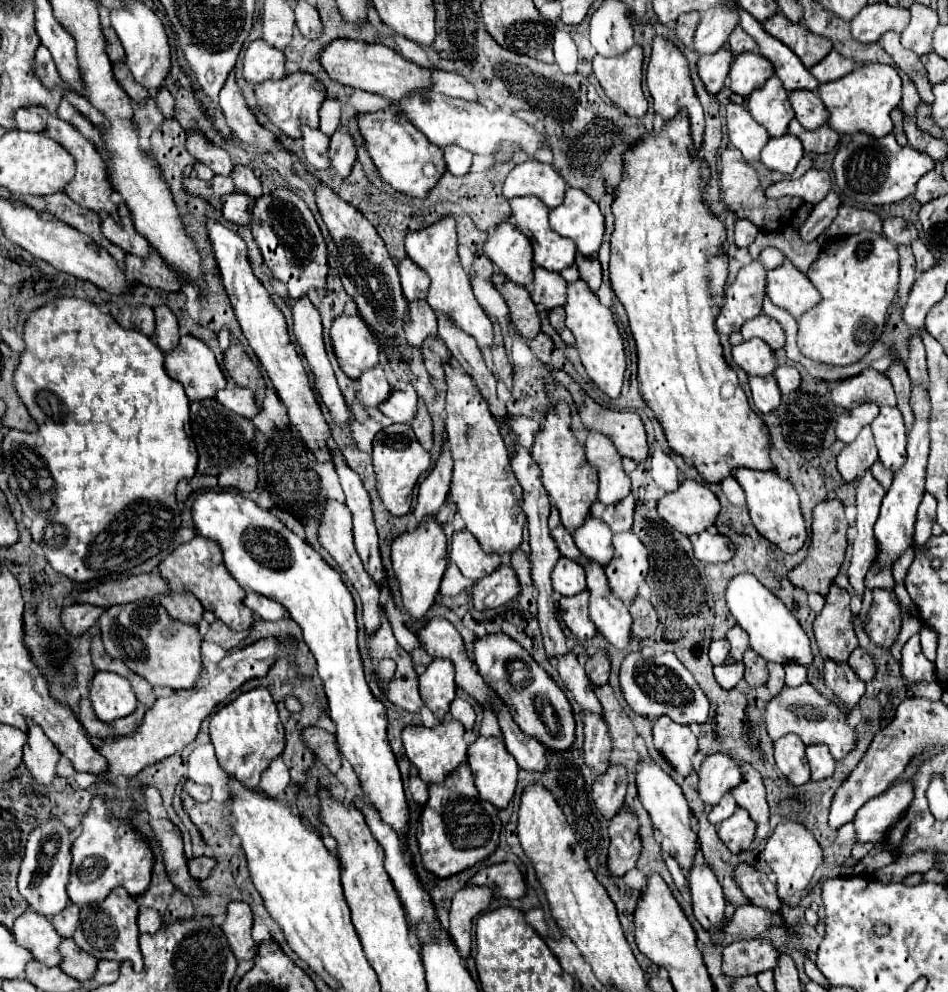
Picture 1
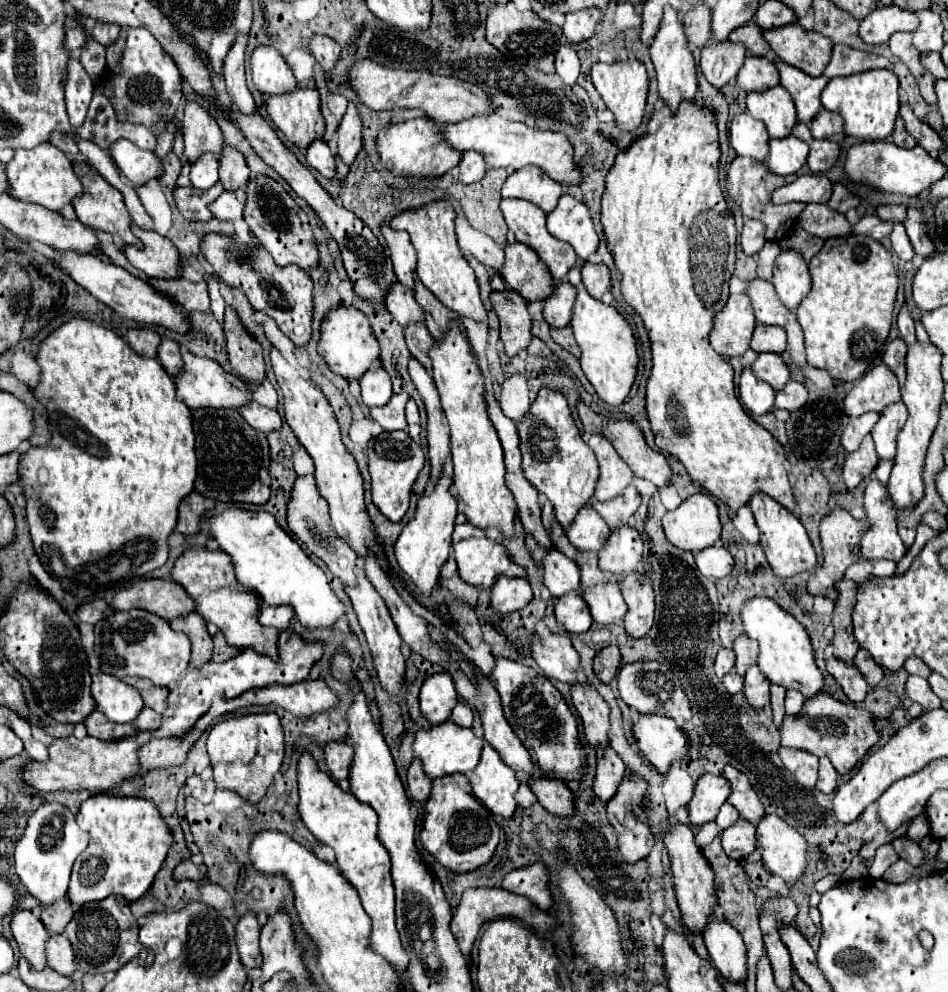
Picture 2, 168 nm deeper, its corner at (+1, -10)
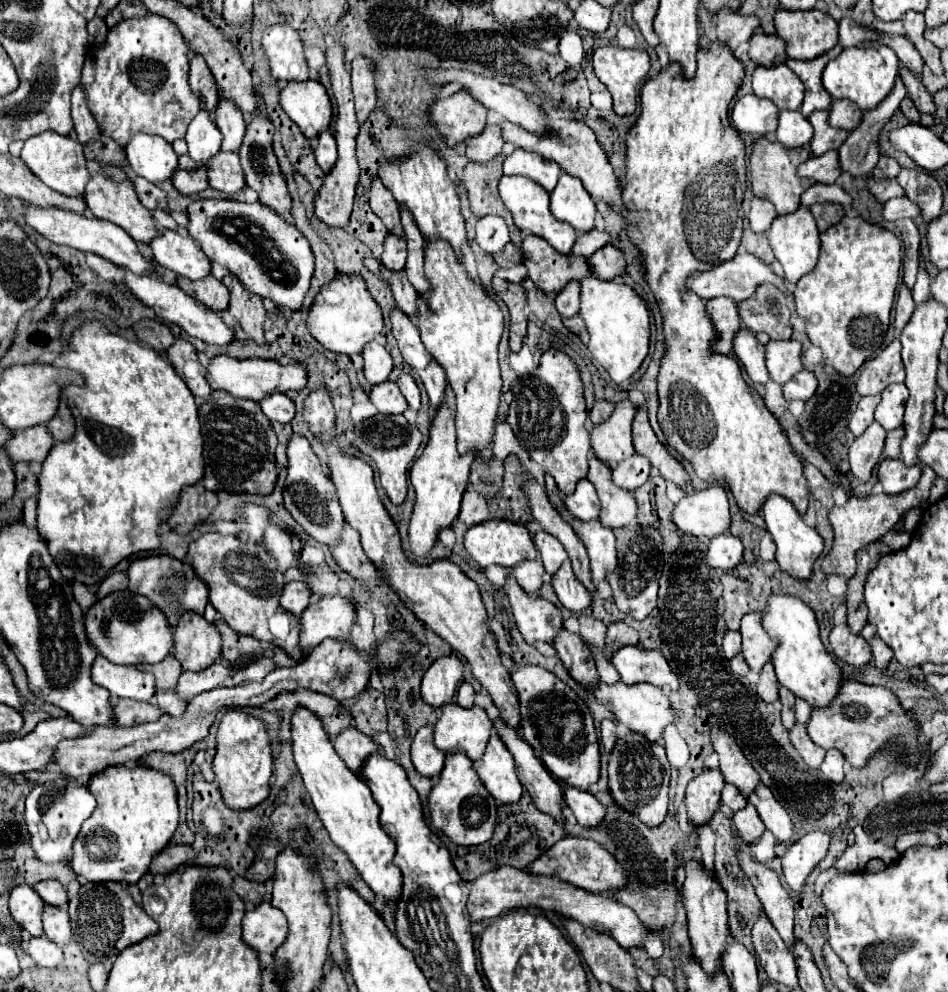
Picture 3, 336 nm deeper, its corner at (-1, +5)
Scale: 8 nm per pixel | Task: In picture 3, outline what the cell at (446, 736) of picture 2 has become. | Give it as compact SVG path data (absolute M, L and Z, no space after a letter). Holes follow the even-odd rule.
M446 704L434 728L434 742L442 752L466 750L470 760L478 760L484 754L492 728L494 724L486 710L478 706L460 708L458 704Z

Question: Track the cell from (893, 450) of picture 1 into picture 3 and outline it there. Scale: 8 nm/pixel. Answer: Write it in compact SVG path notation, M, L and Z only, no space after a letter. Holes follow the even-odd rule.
M890 384L882 392L882 400L876 408L876 422L886 430L894 430L902 424L904 404L908 400L908 388L904 384Z

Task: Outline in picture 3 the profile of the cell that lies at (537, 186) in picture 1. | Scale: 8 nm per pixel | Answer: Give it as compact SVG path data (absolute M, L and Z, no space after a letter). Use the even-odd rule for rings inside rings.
M516 148L506 160L504 160L504 174L506 176L526 176L544 186L548 192L554 190L562 170L556 162L544 160L536 152L526 152L522 148Z

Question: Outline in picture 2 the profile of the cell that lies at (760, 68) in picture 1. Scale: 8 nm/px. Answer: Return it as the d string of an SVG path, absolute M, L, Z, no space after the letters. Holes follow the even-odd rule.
M746 57L736 83L742 91L766 91L778 85L778 69L768 57Z

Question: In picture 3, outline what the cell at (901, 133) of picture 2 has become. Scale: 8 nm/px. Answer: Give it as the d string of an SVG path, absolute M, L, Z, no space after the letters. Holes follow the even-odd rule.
M908 96L902 100L900 110L904 112L904 116L906 116L910 122L918 122L918 120L920 120L920 112L918 112L918 108L912 104L912 100L910 100Z

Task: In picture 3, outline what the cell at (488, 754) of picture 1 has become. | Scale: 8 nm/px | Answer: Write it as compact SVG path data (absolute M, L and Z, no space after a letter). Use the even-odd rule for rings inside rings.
M494 732L484 754L474 762L474 768L488 788L488 792L500 804L514 804L522 796L522 784L514 770L514 758Z

